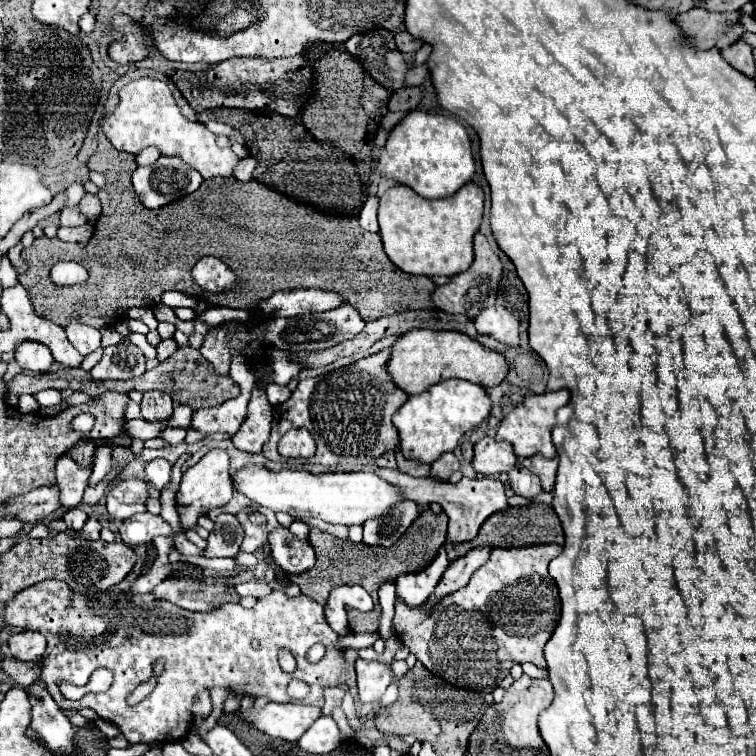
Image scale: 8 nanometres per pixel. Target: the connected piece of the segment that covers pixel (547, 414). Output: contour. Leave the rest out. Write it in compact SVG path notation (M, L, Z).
M556 390L556 392L544 392L544 394L532 394L526 396L522 404L518 404L508 416L502 418L498 432L496 432L496 440L506 440L512 444L514 454L518 458L528 458L534 454L544 454L546 458L554 458L556 456L556 448L552 444L550 432L556 424L556 410L566 406L570 400L570 392L568 390Z

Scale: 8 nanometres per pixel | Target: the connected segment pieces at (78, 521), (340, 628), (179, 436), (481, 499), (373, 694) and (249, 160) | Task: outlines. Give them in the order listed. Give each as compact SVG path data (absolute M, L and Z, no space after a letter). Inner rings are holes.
M70 508L70 512L64 512L62 520L68 524L70 530L80 530L88 520L88 514L82 508Z
M342 606L342 610L340 608L330 608L328 610L328 614L330 614L330 628L338 634L338 636L346 636L348 632L350 632L350 628L348 628L348 618L346 618L346 606Z
M166 428L160 438L168 440L170 444L180 444L184 440L184 436L186 436L186 430L184 428Z
M376 468L376 474L382 476L382 480L394 484L402 492L404 498L410 498L414 502L438 502L450 518L446 542L468 542L468 540L472 540L488 516L508 508L504 484L496 478L472 478L472 480L462 478L458 484L450 484L450 482L432 480L432 478L412 478L408 474L402 474L400 470L390 470L390 468Z
M356 660L356 680L358 680L358 694L360 702L368 704L378 700L388 684L392 682L394 674L388 664L378 660Z
M246 156L246 158L238 160L238 164L234 168L234 178L242 180L242 182L248 182L248 180L252 180L254 168L256 168L256 160L252 156Z

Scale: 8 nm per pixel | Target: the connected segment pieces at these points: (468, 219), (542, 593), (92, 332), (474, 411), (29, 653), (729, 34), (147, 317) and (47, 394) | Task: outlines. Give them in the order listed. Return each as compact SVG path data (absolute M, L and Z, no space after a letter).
M396 184L380 198L378 222L384 252L408 274L454 276L464 272L474 258L472 238L480 228L484 208L484 192L478 184L464 184L454 196L442 200L426 200L412 188Z
M536 544L504 550L496 548L492 552L492 560L478 568L464 588L438 600L432 606L430 614L426 612L426 604L410 608L400 598L396 598L394 632L432 674L458 688L470 688L474 692L490 694L510 674L510 668L514 664L532 662L538 668L546 668L544 644L548 642L560 620L560 596L554 578L548 574L548 562L560 552L562 546L558 544Z
M70 322L66 326L66 334L68 334L70 342L74 344L74 348L82 356L88 356L96 348L100 348L100 332L96 328L90 328L90 326L82 324L82 322Z
M450 378L434 384L430 390L410 396L406 404L394 414L394 426L400 434L400 450L406 458L432 464L444 452L450 452L458 446L460 438L480 426L482 420L490 416L492 400L480 384Z
M24 630L20 634L12 634L8 640L8 646L16 660L36 662L36 658L42 658L42 654L46 650L46 638L38 632Z
M692 8L676 16L682 32L690 36L692 44L700 50L726 48L734 44L746 28L740 24L740 12L708 12L704 8Z
M132 308L132 310L126 310L126 318L128 318L128 316L142 320L142 322L148 324L150 328L156 328L156 326L158 326L158 320L156 320L152 308Z
M40 390L36 394L36 400L40 406L54 406L54 404L62 402L62 392L60 390Z

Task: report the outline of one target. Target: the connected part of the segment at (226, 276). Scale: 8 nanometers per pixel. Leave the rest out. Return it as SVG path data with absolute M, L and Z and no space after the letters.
M202 258L194 268L192 268L192 278L204 292L224 292L234 288L236 276L234 272L222 264L218 258Z

